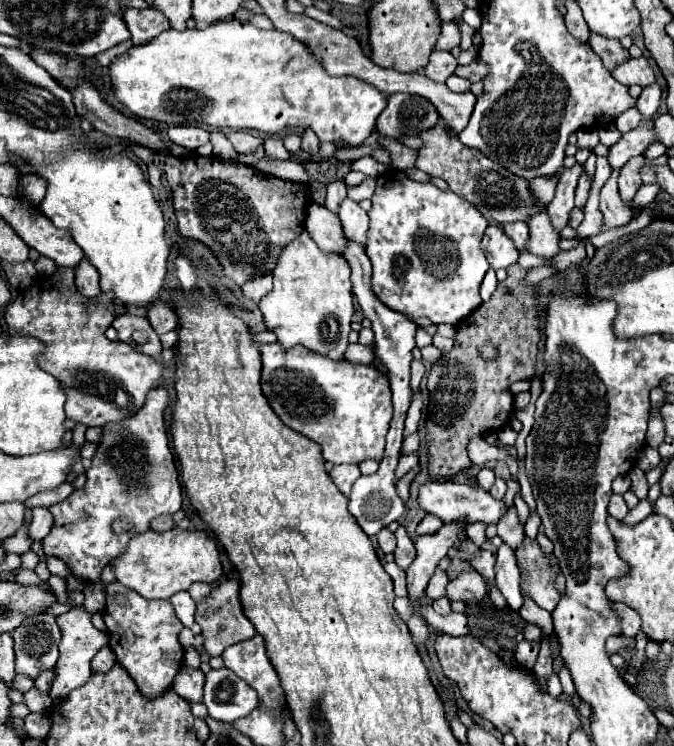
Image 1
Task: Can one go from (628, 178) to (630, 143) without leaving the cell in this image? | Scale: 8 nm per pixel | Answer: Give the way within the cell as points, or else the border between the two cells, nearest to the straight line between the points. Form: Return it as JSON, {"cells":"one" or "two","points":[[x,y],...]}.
{"cells":"two","points":[[621,169],[631,158],[637,157],[639,154],[643,153]]}

